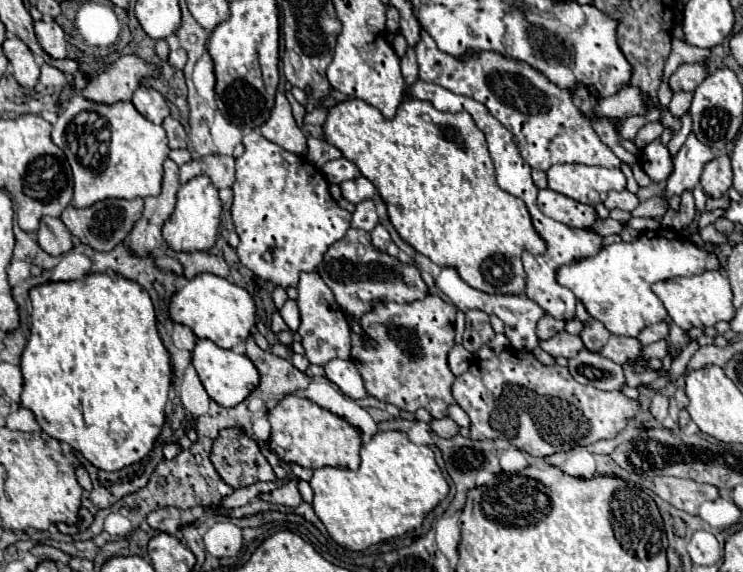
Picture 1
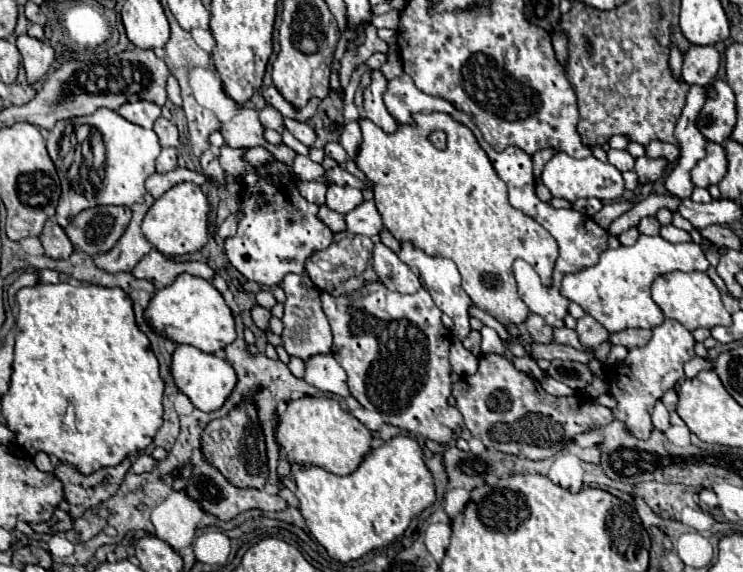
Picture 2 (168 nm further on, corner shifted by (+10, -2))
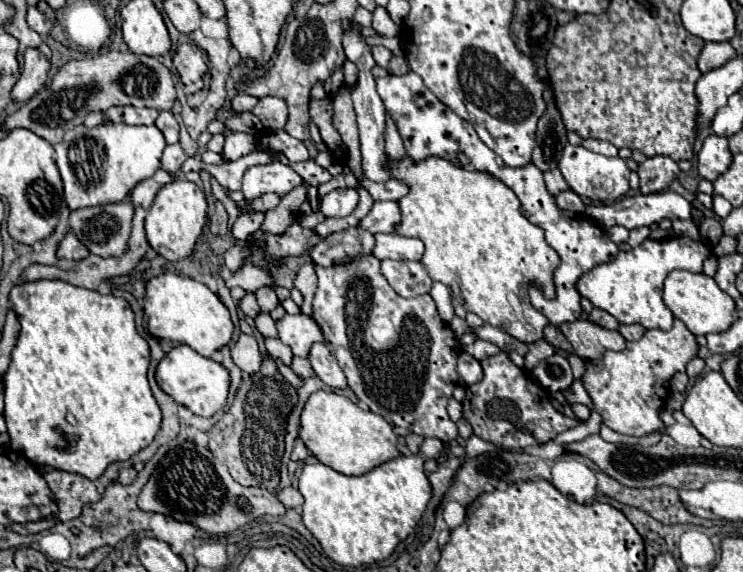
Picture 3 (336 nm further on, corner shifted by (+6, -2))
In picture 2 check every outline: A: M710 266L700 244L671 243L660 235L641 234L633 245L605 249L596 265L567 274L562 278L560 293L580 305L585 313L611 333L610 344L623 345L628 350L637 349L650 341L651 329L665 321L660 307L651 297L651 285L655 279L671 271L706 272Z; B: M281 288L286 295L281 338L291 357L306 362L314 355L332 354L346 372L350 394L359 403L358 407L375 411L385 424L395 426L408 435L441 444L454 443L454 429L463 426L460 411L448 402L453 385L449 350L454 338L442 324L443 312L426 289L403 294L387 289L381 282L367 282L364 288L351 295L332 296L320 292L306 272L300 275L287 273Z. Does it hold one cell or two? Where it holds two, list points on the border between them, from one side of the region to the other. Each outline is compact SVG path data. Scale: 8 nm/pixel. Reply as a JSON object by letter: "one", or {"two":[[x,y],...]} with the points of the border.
{"A":{"two":[[650,330],[645,327],[630,327],[611,334]]},"B":{"two":[[321,292],[321,308],[329,323],[332,335],[331,353]]}}

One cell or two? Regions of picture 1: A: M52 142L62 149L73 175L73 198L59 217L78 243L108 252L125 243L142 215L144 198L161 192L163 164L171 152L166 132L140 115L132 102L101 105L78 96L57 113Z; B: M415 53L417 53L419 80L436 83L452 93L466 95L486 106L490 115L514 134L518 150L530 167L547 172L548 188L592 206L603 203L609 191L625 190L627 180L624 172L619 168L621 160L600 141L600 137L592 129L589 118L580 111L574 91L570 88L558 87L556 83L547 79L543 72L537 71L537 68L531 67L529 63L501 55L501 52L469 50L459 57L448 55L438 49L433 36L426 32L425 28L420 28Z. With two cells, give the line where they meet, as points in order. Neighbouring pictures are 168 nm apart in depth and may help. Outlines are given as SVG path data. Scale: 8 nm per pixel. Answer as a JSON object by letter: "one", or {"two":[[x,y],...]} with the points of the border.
{"A":{"two":[[142,200],[139,197],[131,199],[105,198],[82,208],[70,206]]},"B":{"two":[[618,167],[590,165],[580,162],[557,162],[547,172]]}}

